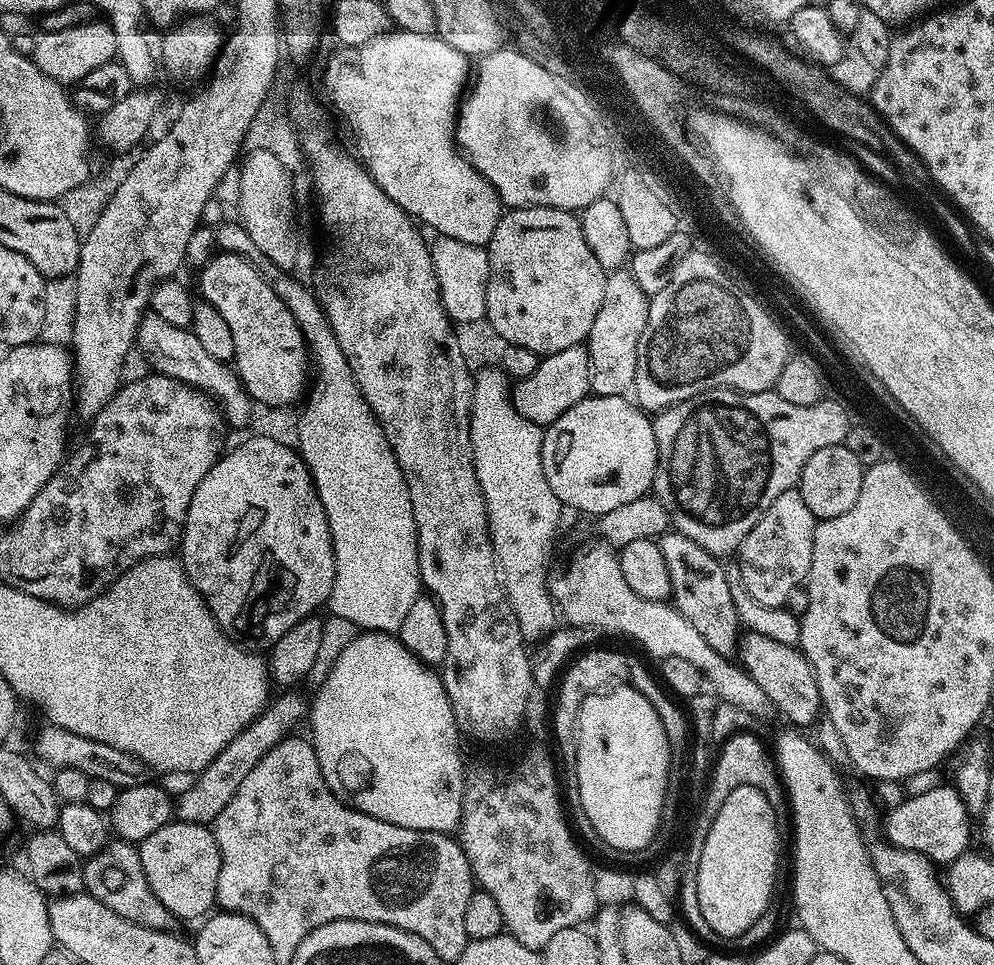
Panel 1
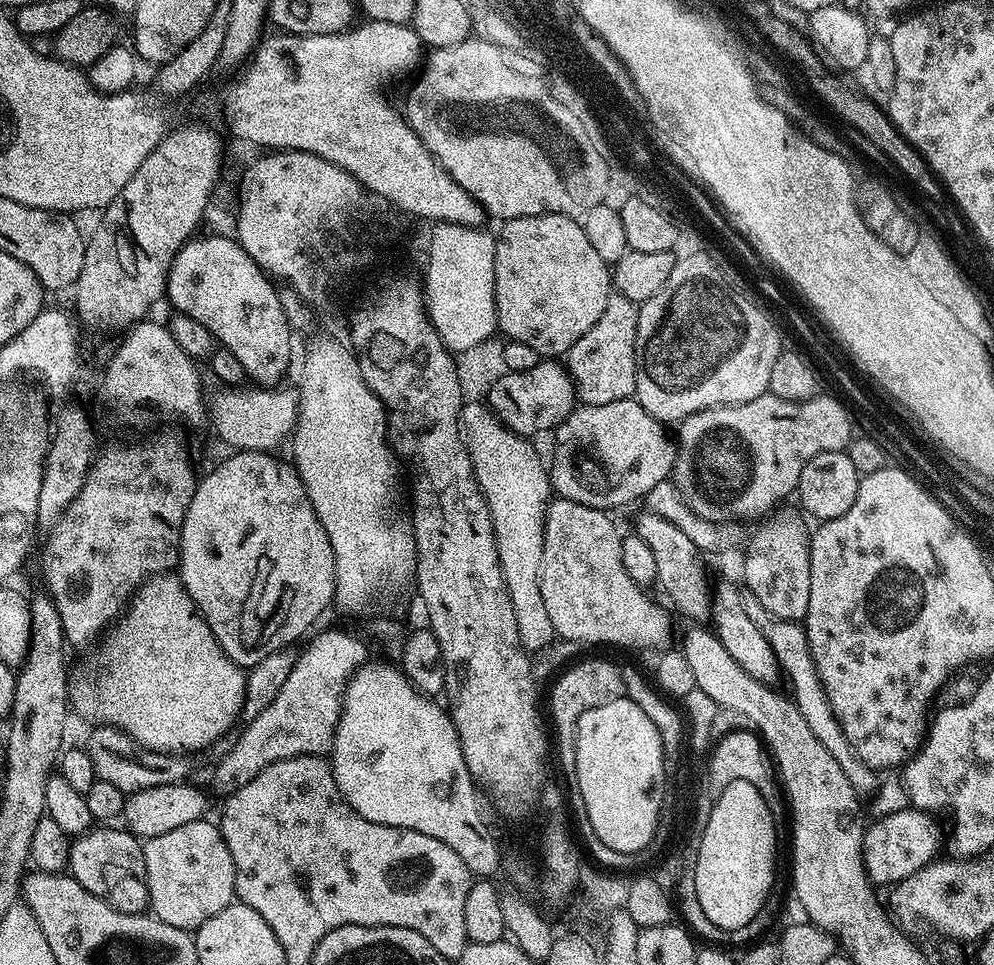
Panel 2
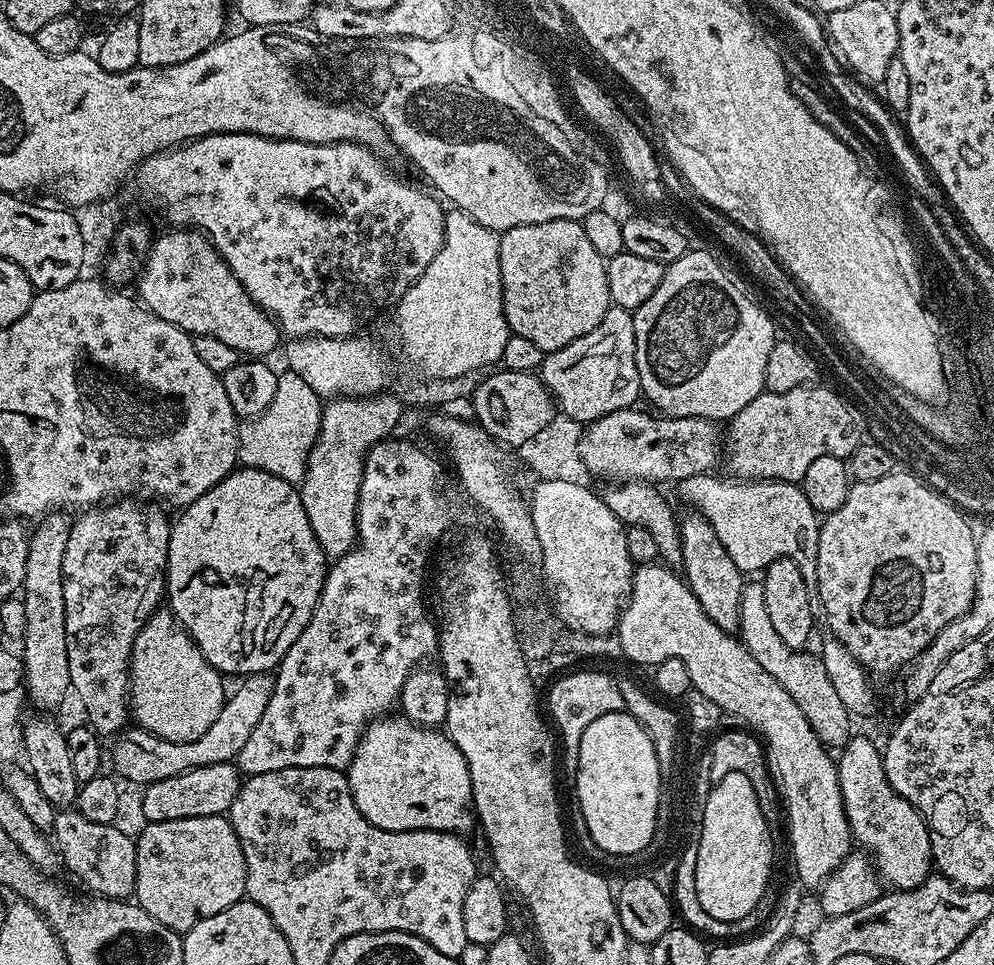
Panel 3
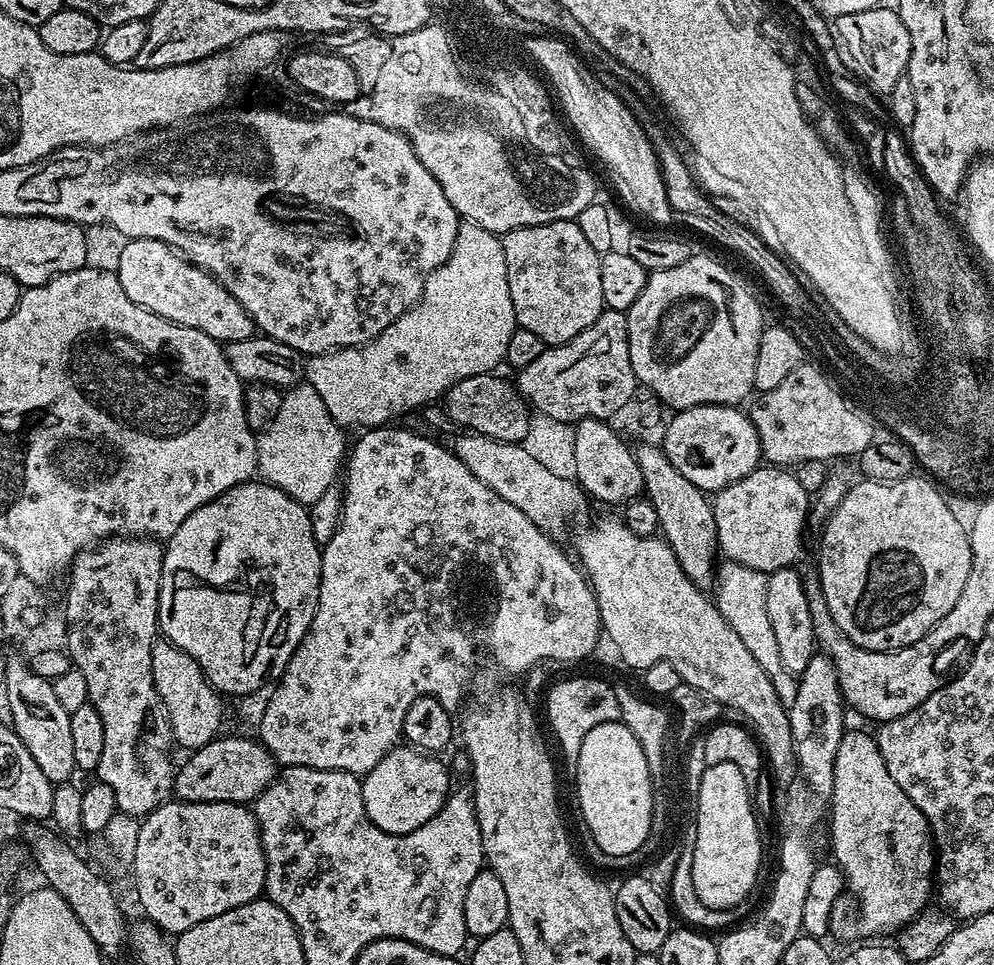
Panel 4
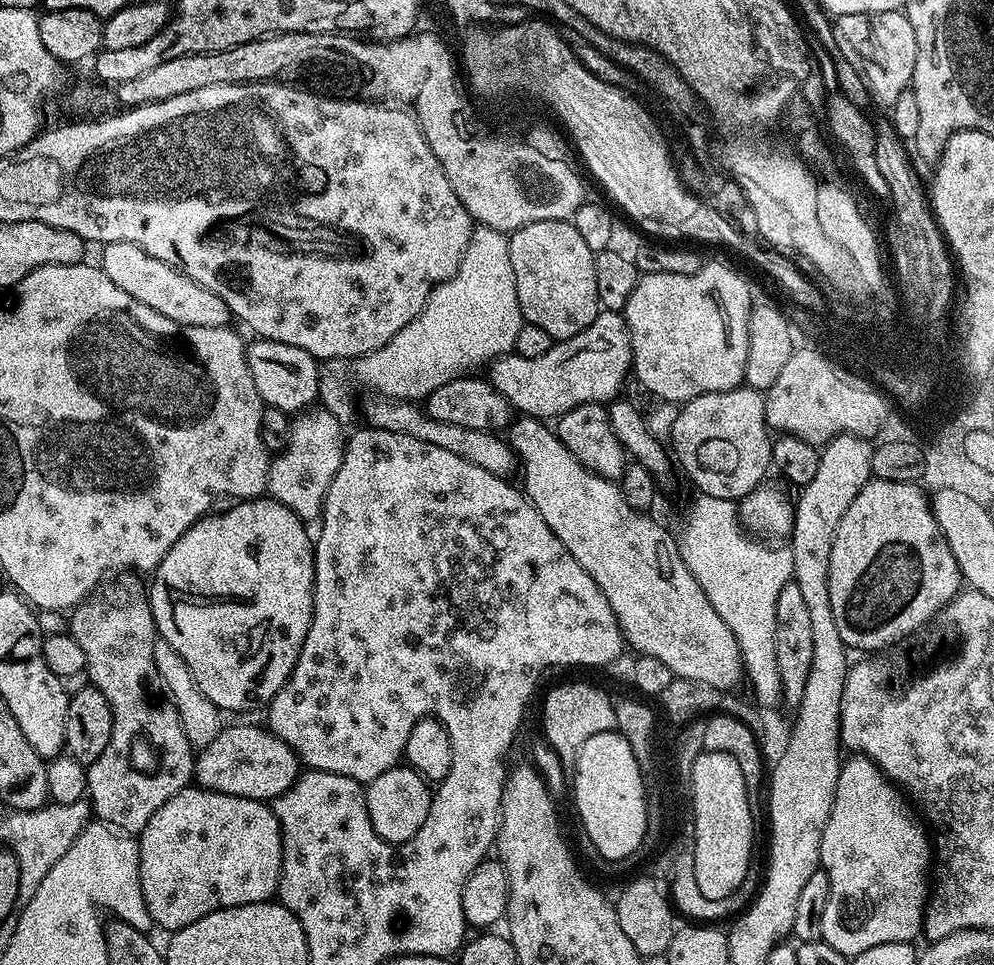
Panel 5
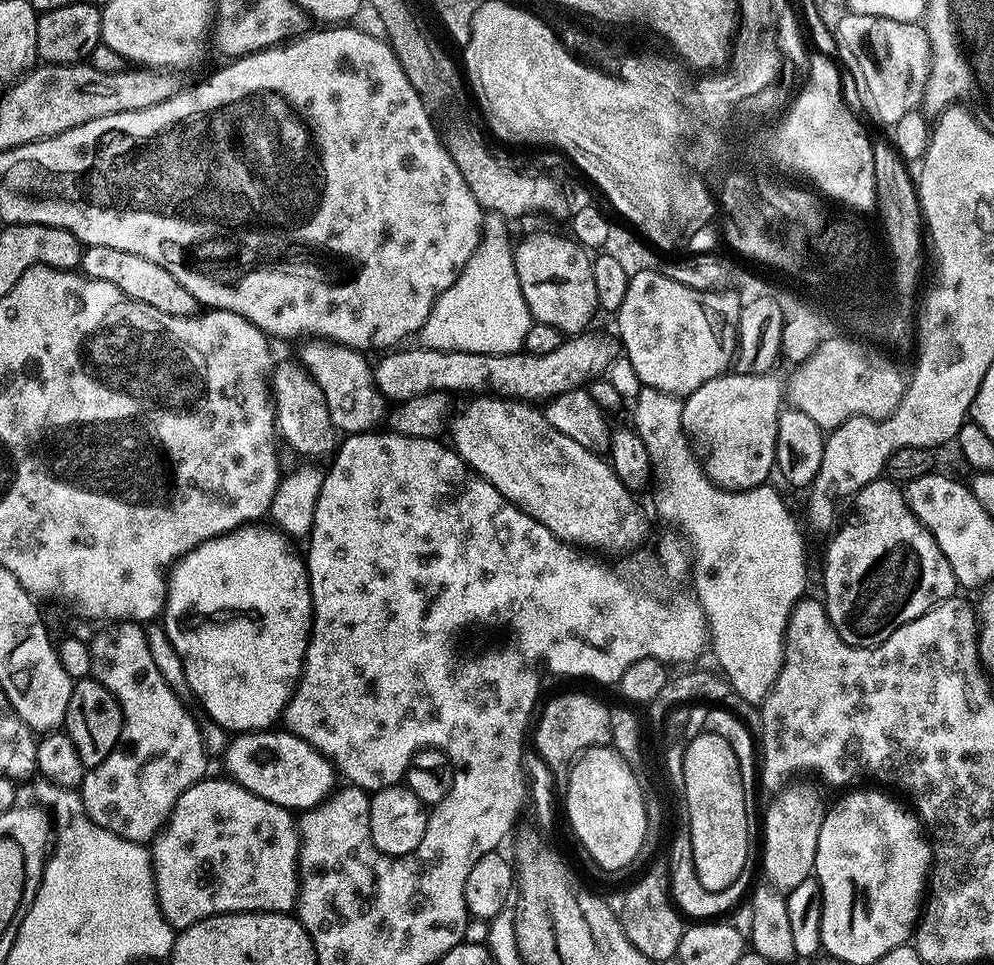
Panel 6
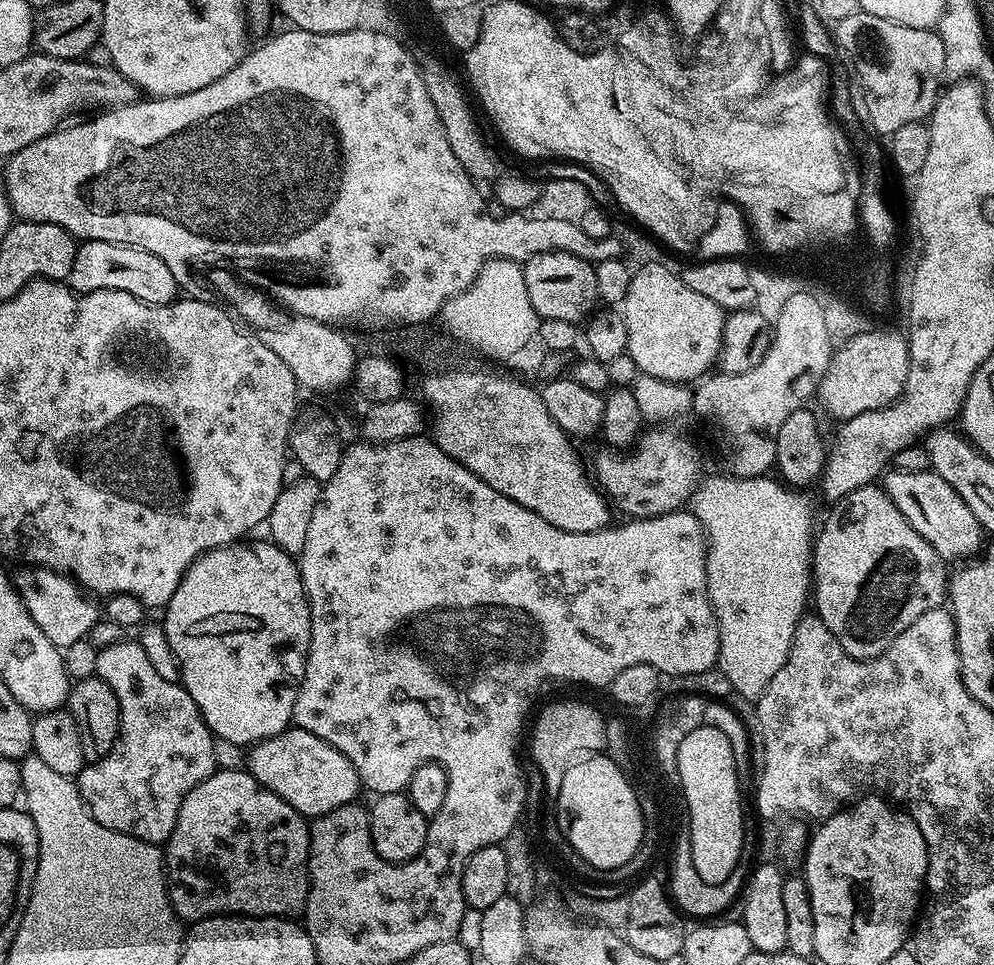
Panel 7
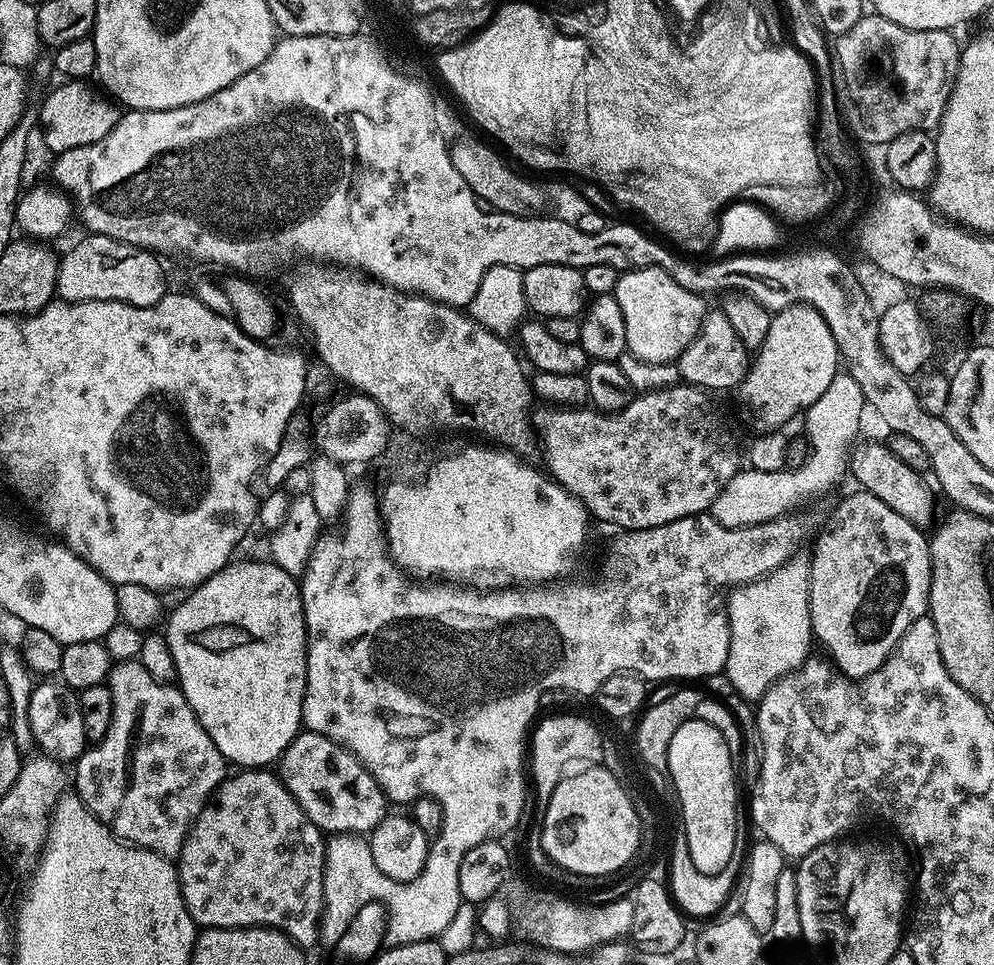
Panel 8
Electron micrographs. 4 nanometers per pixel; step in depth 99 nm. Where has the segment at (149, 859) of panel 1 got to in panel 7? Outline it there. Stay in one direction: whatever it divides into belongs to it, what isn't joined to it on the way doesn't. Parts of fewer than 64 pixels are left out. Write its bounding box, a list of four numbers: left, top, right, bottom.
[166,768,312,922]

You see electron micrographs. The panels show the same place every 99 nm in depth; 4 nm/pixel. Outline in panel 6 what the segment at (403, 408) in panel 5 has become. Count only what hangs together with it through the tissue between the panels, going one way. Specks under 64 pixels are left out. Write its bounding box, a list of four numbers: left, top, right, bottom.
[299,340,386,433]

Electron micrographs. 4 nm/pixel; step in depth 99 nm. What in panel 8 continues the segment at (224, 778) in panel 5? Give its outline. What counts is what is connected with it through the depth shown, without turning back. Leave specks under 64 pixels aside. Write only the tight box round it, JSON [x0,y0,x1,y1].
[278,730,386,834]

